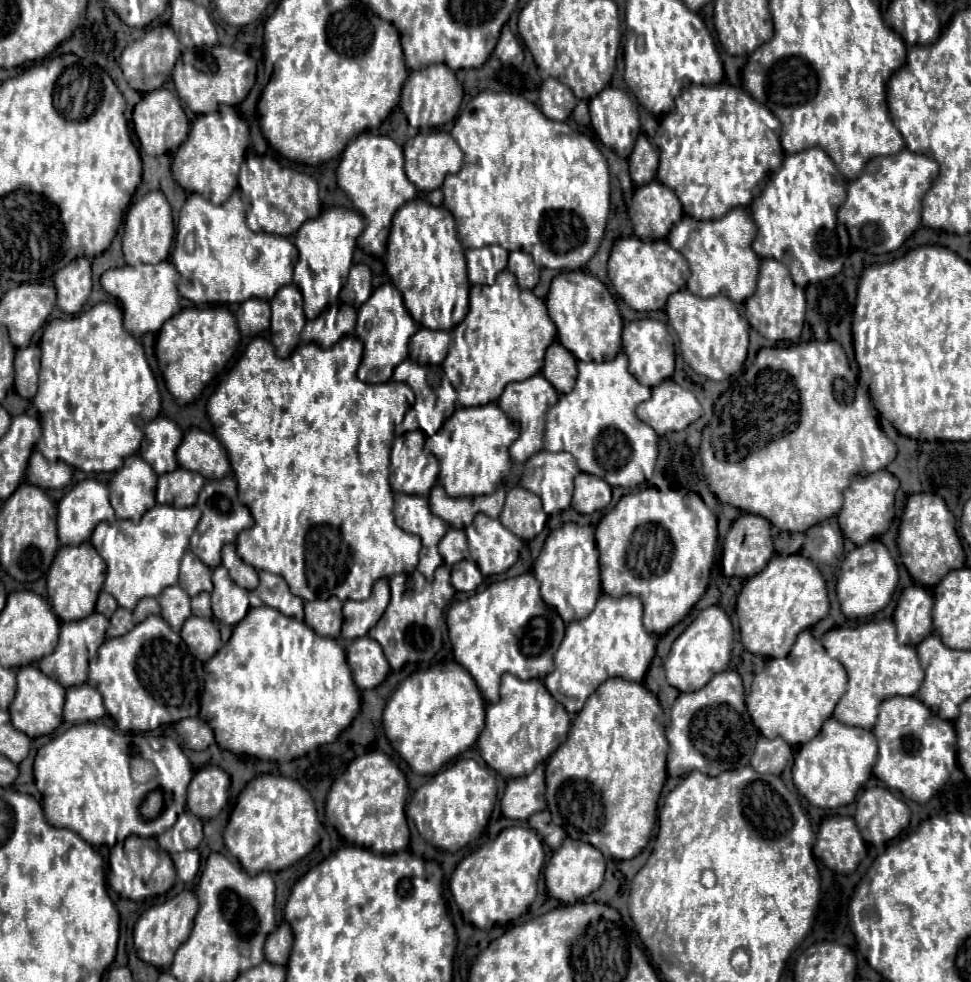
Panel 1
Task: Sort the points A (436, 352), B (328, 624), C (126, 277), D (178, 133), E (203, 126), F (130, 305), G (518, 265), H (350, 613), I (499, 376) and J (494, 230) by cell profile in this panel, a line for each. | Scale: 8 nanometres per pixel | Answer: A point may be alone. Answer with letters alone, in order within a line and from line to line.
A
B
C F
D
E
G
H
I
J

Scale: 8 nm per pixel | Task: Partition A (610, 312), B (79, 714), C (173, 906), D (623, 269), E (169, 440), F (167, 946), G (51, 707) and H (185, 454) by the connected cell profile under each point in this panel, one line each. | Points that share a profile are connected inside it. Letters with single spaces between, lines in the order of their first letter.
A
B
C F
D
E
G
H

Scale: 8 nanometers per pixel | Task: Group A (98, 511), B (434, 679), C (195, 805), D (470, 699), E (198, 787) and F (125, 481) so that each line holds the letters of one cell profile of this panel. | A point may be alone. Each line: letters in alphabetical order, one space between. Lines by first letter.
A
B D
C E
F

